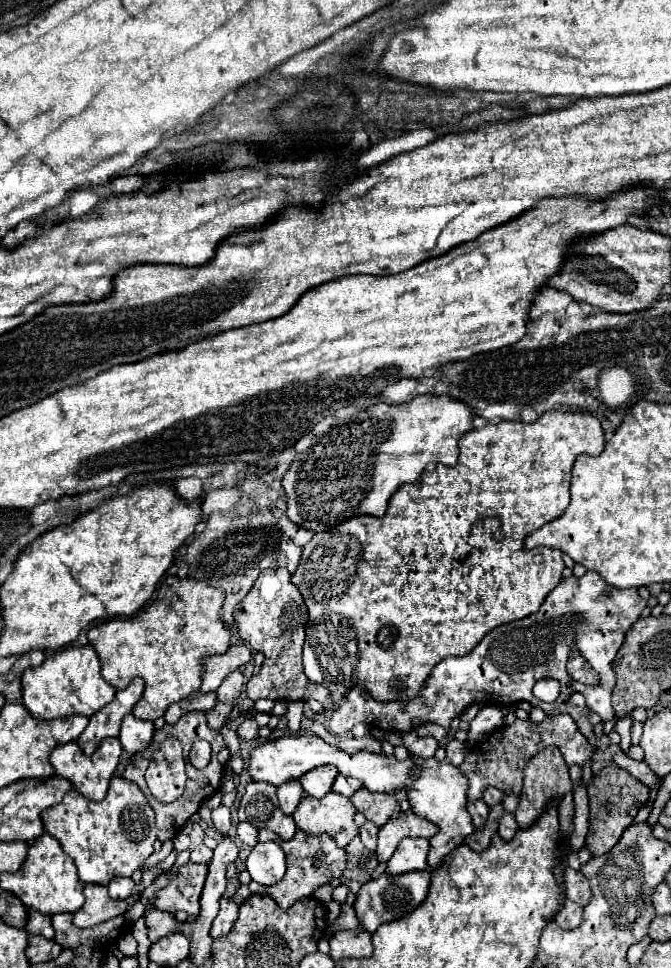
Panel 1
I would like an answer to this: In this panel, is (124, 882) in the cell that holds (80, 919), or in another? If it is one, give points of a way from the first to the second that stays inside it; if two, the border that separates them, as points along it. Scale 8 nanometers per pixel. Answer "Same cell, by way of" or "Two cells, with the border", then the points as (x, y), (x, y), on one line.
Two cells, with the border (107, 886), (109, 897), (111, 899), (114, 899), (115, 901), (128, 899), (131, 895)

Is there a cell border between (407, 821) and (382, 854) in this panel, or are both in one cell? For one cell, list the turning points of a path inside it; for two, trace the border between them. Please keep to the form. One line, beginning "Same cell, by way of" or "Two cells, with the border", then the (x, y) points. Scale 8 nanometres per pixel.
Same cell, by way of (392, 837)

